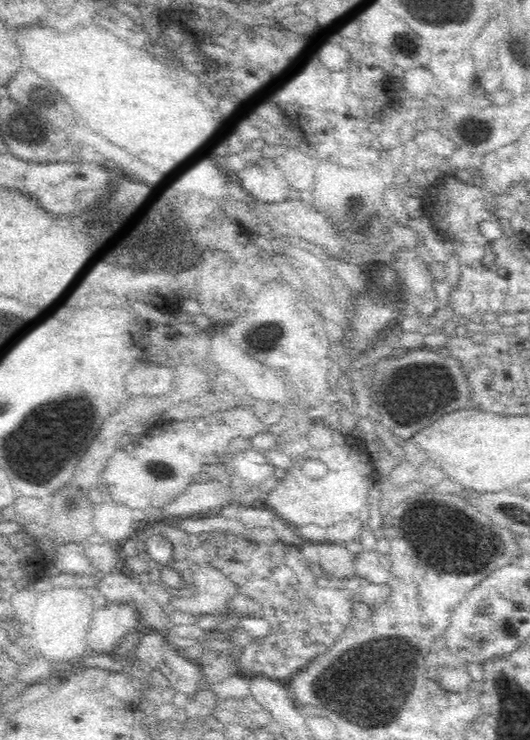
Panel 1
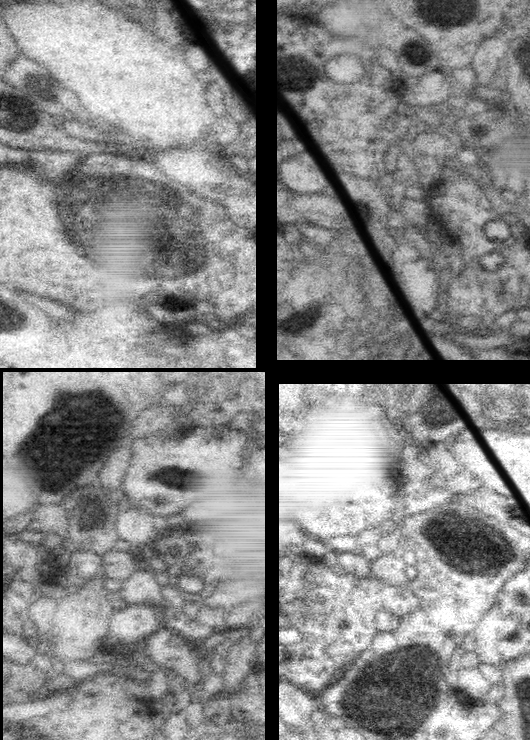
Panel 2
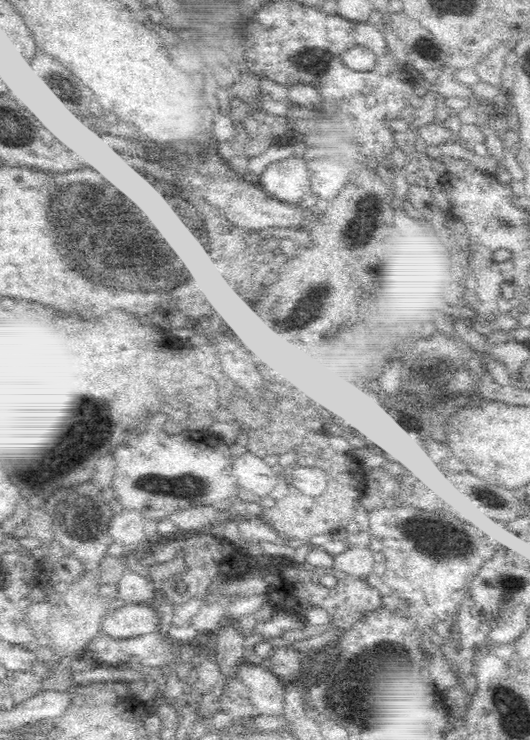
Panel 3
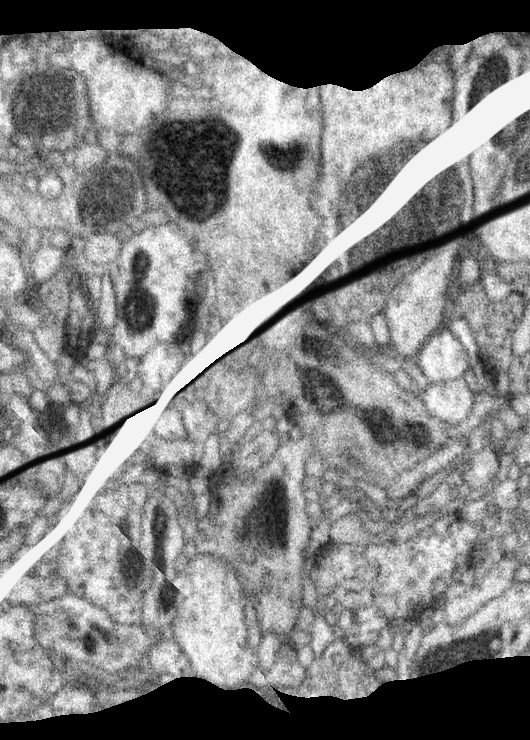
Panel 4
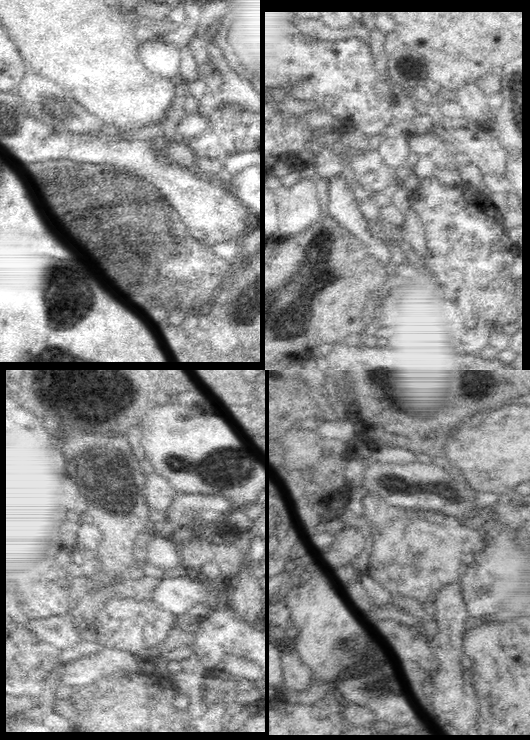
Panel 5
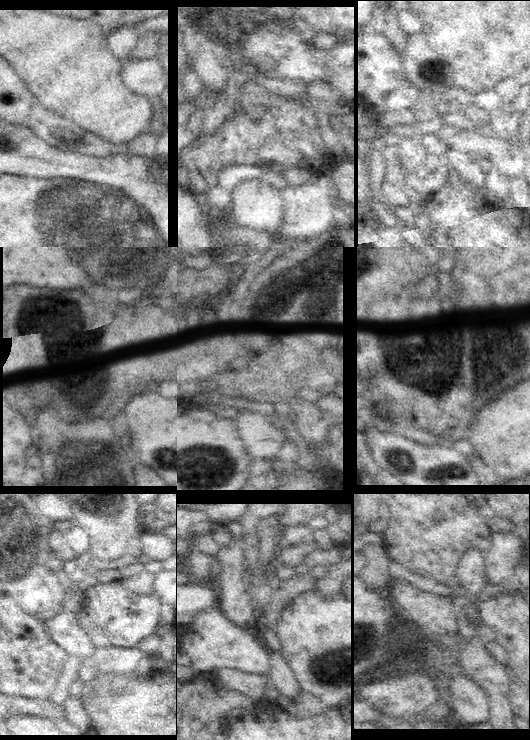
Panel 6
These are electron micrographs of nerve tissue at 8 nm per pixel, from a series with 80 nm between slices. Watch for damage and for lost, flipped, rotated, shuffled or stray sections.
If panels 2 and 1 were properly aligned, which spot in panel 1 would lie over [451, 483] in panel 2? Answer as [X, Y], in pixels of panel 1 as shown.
[424, 473]

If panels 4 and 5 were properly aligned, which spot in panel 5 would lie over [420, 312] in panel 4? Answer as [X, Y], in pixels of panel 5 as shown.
[219, 206]

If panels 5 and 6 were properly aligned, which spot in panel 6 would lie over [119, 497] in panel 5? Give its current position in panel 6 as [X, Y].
[102, 501]

